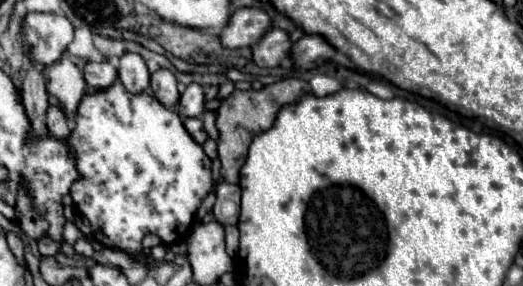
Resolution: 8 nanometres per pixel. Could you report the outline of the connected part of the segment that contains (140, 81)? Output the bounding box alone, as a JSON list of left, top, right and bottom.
[117,53,149,93]

